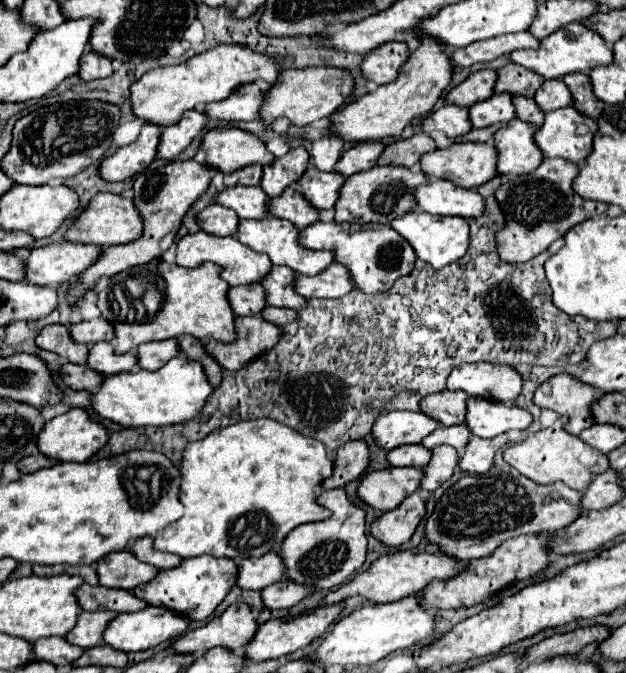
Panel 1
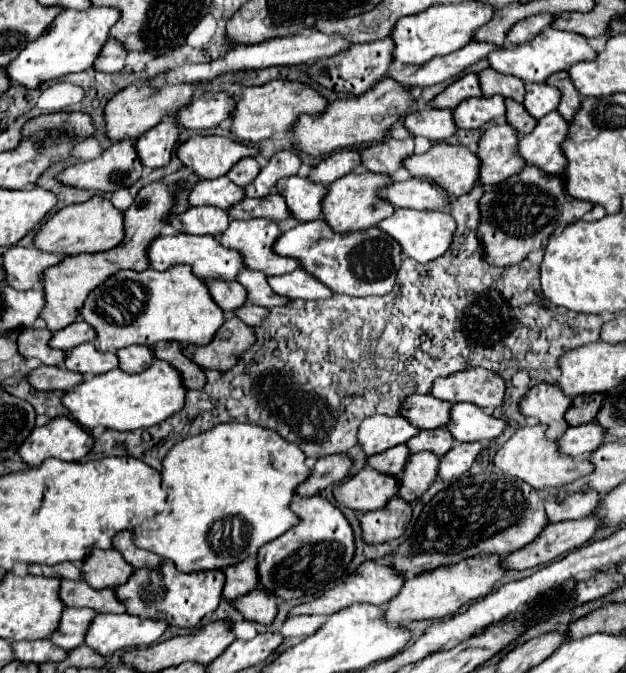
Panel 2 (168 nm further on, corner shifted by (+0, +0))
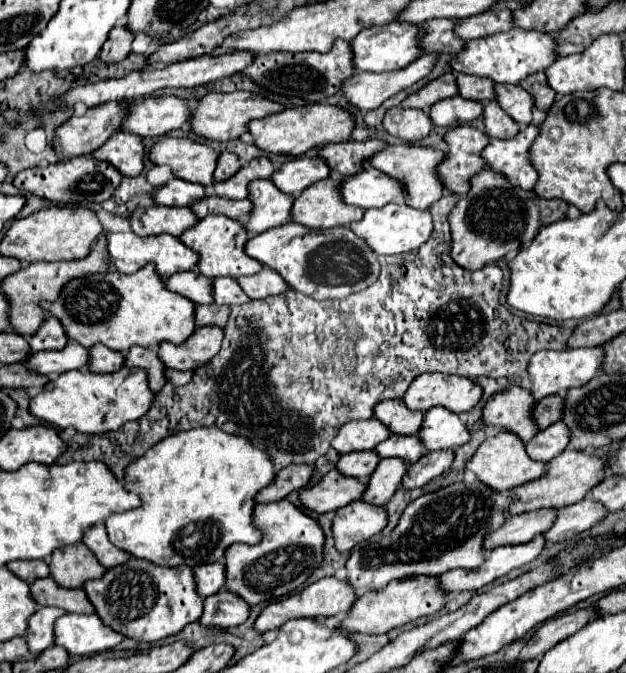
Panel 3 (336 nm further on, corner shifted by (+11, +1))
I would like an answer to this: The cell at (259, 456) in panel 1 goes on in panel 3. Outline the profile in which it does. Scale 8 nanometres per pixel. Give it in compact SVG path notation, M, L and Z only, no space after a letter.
M200 427L200 429L190 429L190 431L180 431L176 435L170 435L166 439L162 439L160 443L156 443L144 457L136 459L128 469L126 469L126 487L134 493L138 493L142 497L142 505L138 509L126 511L126 513L118 513L118 515L110 515L106 519L106 529L108 529L108 537L110 541L128 551L132 557L138 559L148 559L156 565L162 567L180 567L180 565L188 565L188 567L198 567L204 563L224 563L224 549L228 549L232 543L246 543L246 545L256 545L262 539L262 531L252 525L252 507L256 507L256 495L258 491L262 491L264 487L268 487L268 483L272 483L272 479L276 479L276 469L272 463L272 457L266 451L260 451L258 447L252 447L250 439L244 439L242 435L228 435L220 429L212 429L212 427Z

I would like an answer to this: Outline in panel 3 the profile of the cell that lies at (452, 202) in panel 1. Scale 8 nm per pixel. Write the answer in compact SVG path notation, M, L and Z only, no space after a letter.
M366 167L356 177L346 177L340 191L346 203L362 209L404 203L404 185L374 167Z

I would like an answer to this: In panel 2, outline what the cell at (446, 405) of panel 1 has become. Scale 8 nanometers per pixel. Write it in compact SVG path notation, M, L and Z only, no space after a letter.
M411 394L401 404L399 414L407 418L415 428L435 430L447 424L447 416L451 416L451 404L441 402L431 394L425 394L425 396Z

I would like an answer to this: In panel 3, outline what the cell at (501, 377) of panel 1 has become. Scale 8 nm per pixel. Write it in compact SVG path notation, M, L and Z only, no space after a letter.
M424 373L412 381L404 403L416 411L428 411L442 405L454 413L472 411L482 397L482 387L468 377Z

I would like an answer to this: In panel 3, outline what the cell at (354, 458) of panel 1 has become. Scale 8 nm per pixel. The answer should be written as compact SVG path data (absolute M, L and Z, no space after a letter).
M288 465L282 471L278 471L276 479L272 485L262 489L256 495L256 503L272 503L288 497L292 491L304 489L308 481L314 475L314 465Z

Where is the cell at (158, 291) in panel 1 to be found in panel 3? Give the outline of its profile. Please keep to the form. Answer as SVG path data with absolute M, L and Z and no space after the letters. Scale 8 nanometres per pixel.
M148 263L132 275L108 271L72 279L54 303L40 305L62 321L70 339L78 341L86 349L102 343L120 353L126 353L132 345L156 351L162 341L180 345L196 331L196 319L192 319L192 315L196 315L196 305L190 299L166 289L162 277L156 275L154 263Z

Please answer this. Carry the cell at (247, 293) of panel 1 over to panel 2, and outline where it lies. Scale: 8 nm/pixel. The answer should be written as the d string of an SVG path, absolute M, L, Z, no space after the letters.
M207 280L205 282L211 298L223 312L231 312L243 306L247 292L239 282L225 282L225 280Z

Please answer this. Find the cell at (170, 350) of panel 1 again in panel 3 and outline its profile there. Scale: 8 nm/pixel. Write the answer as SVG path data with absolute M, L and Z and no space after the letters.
M96 345L90 349L90 371L96 373L112 373L112 371L120 371L124 367L124 355L118 351L112 351L104 345Z

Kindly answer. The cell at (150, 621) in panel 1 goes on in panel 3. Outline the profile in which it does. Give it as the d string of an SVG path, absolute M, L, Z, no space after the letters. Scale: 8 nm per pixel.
M64 615L56 621L56 645L68 649L70 655L92 655L114 649L124 635L106 627L98 615Z

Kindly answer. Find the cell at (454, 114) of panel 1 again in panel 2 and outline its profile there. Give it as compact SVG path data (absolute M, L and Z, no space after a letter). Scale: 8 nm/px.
M431 108L431 110L409 112L405 116L403 124L411 136L425 136L431 142L445 140L457 132L451 110L433 110Z

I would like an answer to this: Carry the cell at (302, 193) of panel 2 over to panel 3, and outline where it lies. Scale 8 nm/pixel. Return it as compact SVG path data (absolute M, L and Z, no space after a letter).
M258 179L248 185L250 199L254 203L254 209L250 213L250 219L244 223L250 235L260 235L268 229L280 227L284 223L292 221L292 203L294 195L288 195L280 191L270 179Z

